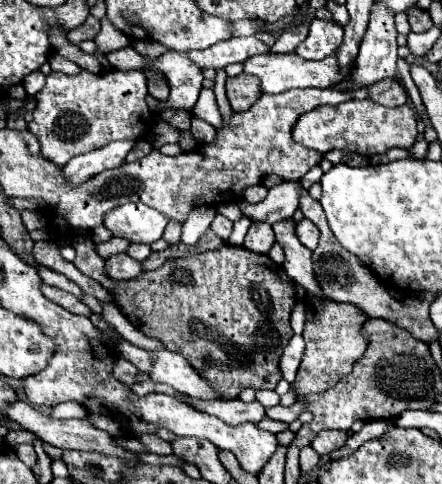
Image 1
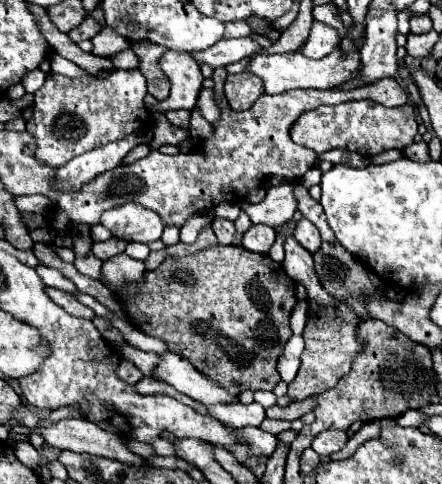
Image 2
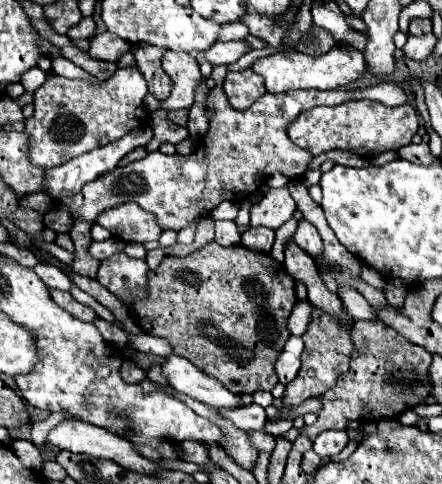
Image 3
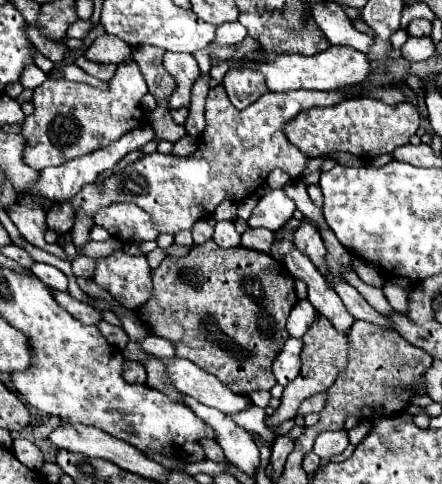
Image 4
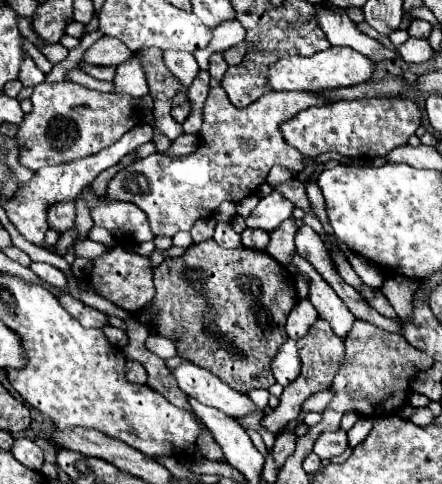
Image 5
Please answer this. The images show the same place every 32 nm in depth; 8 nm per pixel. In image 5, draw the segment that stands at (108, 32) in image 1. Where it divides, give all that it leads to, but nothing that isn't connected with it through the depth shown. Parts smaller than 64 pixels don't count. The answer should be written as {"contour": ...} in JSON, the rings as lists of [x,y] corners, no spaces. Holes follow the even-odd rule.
{"contour":[[[102,36],[98,42],[94,42],[86,52],[82,62],[86,64],[98,64],[98,66],[118,66],[122,62],[126,62],[132,56],[132,52],[128,48],[124,48],[124,44],[120,40]]]}

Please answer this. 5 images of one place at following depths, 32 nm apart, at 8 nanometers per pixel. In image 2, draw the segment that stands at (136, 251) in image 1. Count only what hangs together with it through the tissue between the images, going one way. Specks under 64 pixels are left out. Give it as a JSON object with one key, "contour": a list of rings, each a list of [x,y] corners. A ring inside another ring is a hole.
{"contour":[[[128,242],[126,246],[126,252],[132,256],[132,258],[138,258],[138,260],[146,260],[148,258],[148,246],[146,244],[138,244],[138,242]]]}

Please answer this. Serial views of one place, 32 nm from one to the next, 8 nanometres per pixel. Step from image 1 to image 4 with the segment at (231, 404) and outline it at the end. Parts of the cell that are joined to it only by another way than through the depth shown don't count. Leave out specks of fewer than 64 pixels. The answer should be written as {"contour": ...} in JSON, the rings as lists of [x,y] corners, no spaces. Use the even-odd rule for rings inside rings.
{"contour":[[[252,406],[250,410],[246,410],[246,412],[240,412],[240,414],[232,414],[232,418],[234,418],[234,422],[238,424],[238,426],[242,426],[244,430],[248,430],[248,432],[256,432],[259,434],[268,444],[272,444],[274,440],[270,440],[272,438],[272,434],[270,434],[270,430],[264,426],[264,418],[266,418],[266,412],[262,410],[262,408],[258,408],[258,406]]]}

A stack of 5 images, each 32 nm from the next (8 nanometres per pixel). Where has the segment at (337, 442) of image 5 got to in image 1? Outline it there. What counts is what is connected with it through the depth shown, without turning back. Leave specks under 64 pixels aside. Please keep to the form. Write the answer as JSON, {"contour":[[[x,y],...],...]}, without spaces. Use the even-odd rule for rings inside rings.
{"contour":[[[324,430],[324,432],[320,432],[320,434],[314,438],[312,448],[314,448],[320,456],[326,456],[326,454],[330,454],[332,450],[344,446],[344,444],[346,444],[346,438],[348,438],[348,434],[342,432],[342,430]]]}

